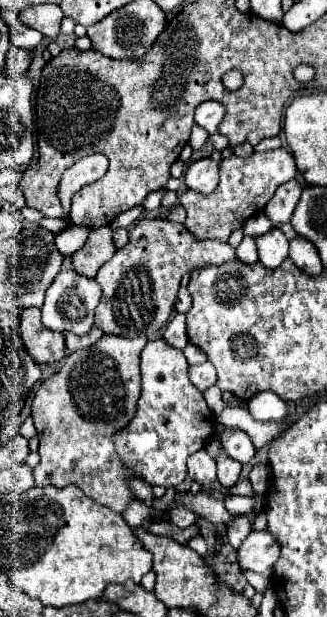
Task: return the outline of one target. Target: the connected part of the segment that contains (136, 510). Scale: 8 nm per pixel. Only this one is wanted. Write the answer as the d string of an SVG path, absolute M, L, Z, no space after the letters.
M134 498L134 500L130 500L130 504L122 512L122 516L124 516L124 520L126 520L128 526L138 528L144 522L170 522L170 508L172 506L168 506L160 516L156 516L154 504L146 504L144 500Z

